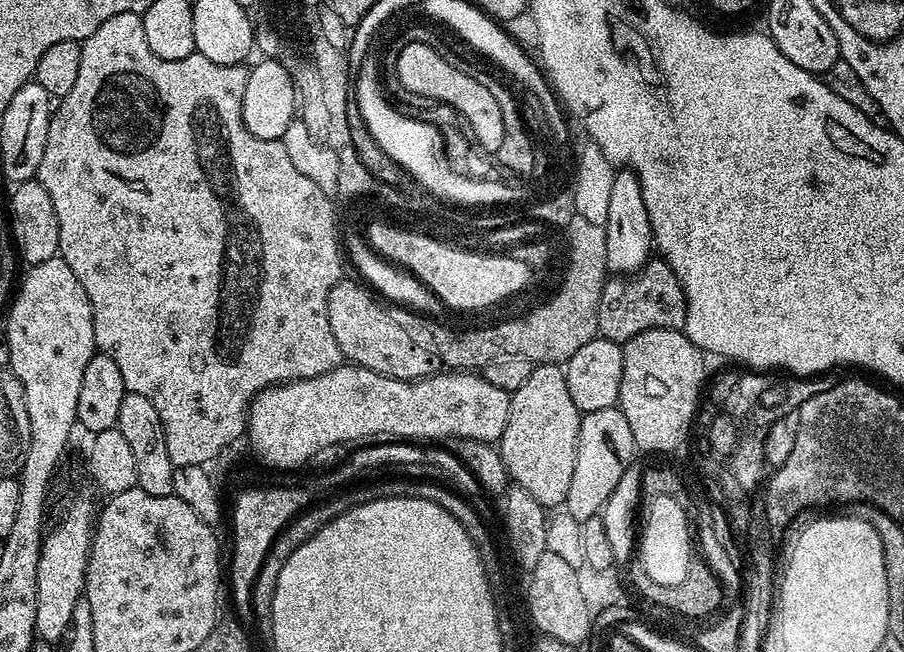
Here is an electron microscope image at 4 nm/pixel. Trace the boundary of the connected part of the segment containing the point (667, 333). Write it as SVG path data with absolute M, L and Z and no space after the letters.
M655 328L654 330L646 330L642 334L638 334L634 339L627 341L623 345L624 361L622 362L622 386L620 387L620 398L618 407L622 415L626 418L626 423L630 426L630 434L634 434L634 442L637 449L641 453L650 454L653 448L671 448L680 440L684 440L684 435L687 432L693 431L693 426L689 423L690 418L697 418L698 409L702 404L702 393L706 388L706 380L704 384L704 360L706 360L705 353L701 352L700 347L694 342L690 342L690 338L685 336L680 330L662 330Z

